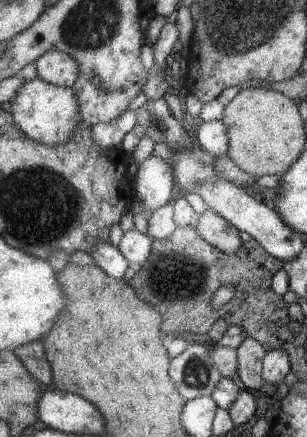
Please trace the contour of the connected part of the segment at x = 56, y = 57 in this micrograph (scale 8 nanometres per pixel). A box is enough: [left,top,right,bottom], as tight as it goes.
[37,51,80,87]

